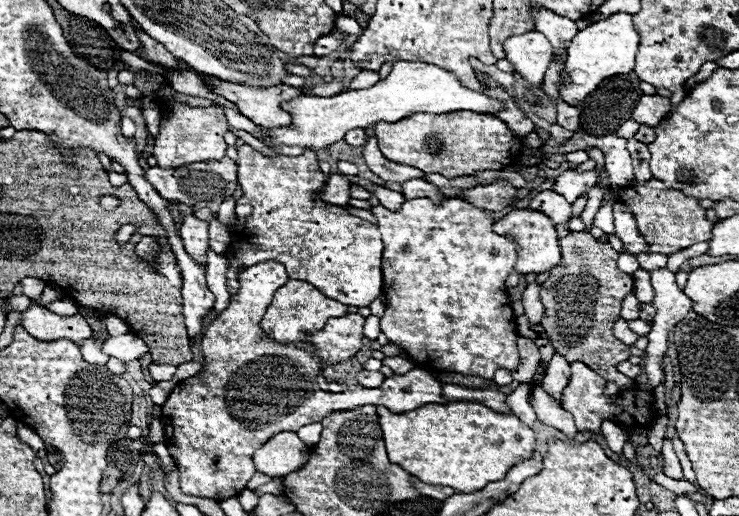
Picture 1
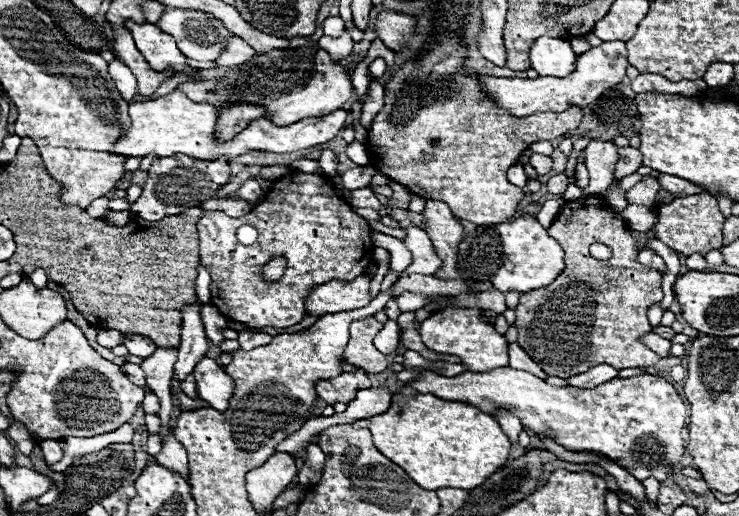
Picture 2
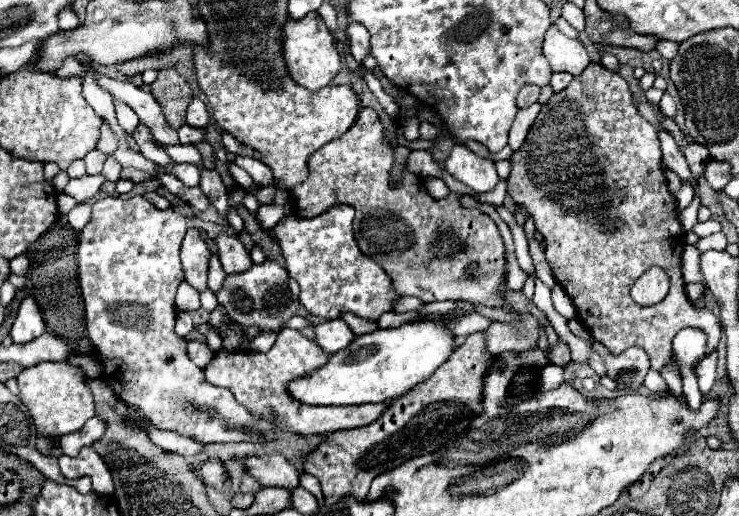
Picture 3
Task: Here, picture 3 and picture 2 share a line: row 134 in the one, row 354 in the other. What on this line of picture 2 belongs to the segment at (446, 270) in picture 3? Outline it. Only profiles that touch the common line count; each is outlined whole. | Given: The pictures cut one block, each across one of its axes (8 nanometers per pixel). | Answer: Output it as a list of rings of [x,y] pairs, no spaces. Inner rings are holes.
[[[374,316],[352,322],[350,342],[342,354],[342,362],[366,370],[366,374],[384,372],[388,368],[388,360],[372,346],[372,338],[382,330],[382,326],[384,324],[378,322]]]

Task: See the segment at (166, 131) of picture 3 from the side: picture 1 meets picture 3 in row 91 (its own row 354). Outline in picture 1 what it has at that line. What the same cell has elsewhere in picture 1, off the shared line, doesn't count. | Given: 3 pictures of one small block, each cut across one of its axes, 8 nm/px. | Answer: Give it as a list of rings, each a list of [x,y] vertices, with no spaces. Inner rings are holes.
[[[134,334],[110,336],[108,340],[104,340],[104,344],[100,348],[110,358],[118,358],[118,360],[140,360],[144,354],[150,352],[148,346],[144,344],[144,340]]]

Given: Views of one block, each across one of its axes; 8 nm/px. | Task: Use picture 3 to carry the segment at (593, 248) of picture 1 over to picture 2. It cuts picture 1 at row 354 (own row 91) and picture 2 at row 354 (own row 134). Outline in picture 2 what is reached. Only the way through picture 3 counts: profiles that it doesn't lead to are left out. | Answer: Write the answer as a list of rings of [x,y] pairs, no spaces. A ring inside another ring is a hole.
[[[584,196],[564,202],[548,234],[566,252],[566,268],[550,286],[520,296],[516,342],[548,376],[570,378],[570,374],[582,374],[582,370],[590,370],[600,362],[608,362],[618,370],[654,366],[660,356],[646,348],[640,336],[652,332],[646,312],[664,296],[660,288],[662,274],[636,262],[638,246],[626,220],[604,198]],[[594,242],[610,246],[612,256],[604,262],[592,258],[590,244]]]

